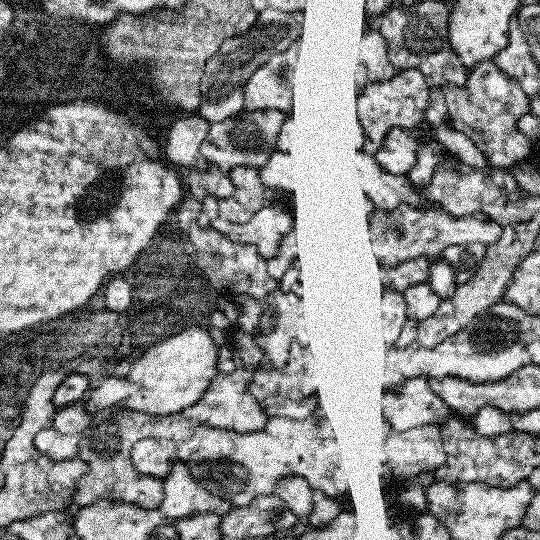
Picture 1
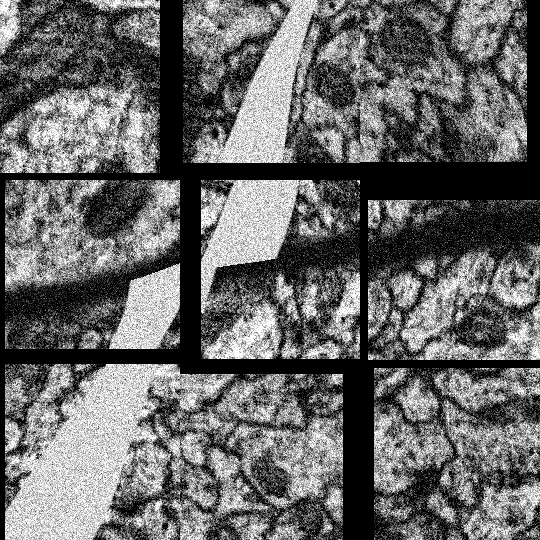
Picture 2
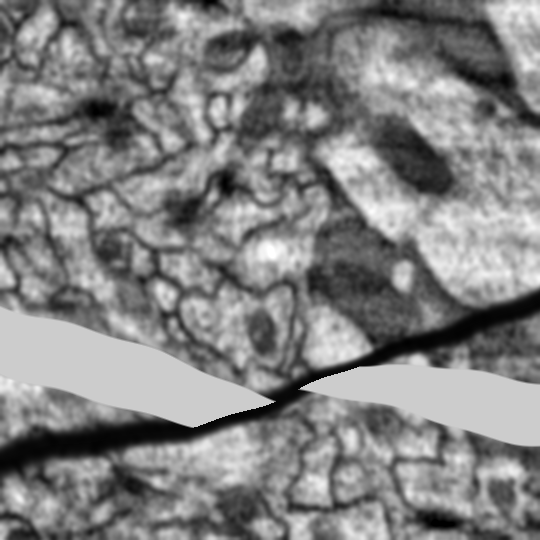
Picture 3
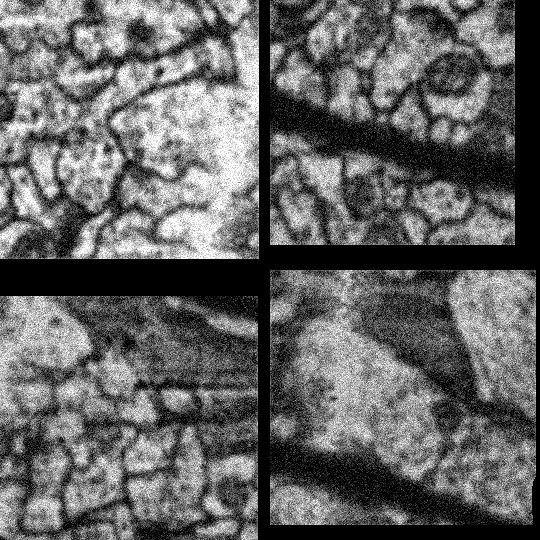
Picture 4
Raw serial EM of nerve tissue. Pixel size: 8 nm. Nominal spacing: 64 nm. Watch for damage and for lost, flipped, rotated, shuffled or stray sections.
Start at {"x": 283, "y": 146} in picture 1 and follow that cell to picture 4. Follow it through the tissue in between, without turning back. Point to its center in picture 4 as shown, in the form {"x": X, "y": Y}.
{"x": 439, "y": 134}

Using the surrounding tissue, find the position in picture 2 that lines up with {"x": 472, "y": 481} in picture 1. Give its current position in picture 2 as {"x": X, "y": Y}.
{"x": 481, "y": 479}

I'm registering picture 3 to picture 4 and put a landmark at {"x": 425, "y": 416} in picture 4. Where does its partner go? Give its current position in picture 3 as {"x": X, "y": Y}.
{"x": 457, "y": 102}

